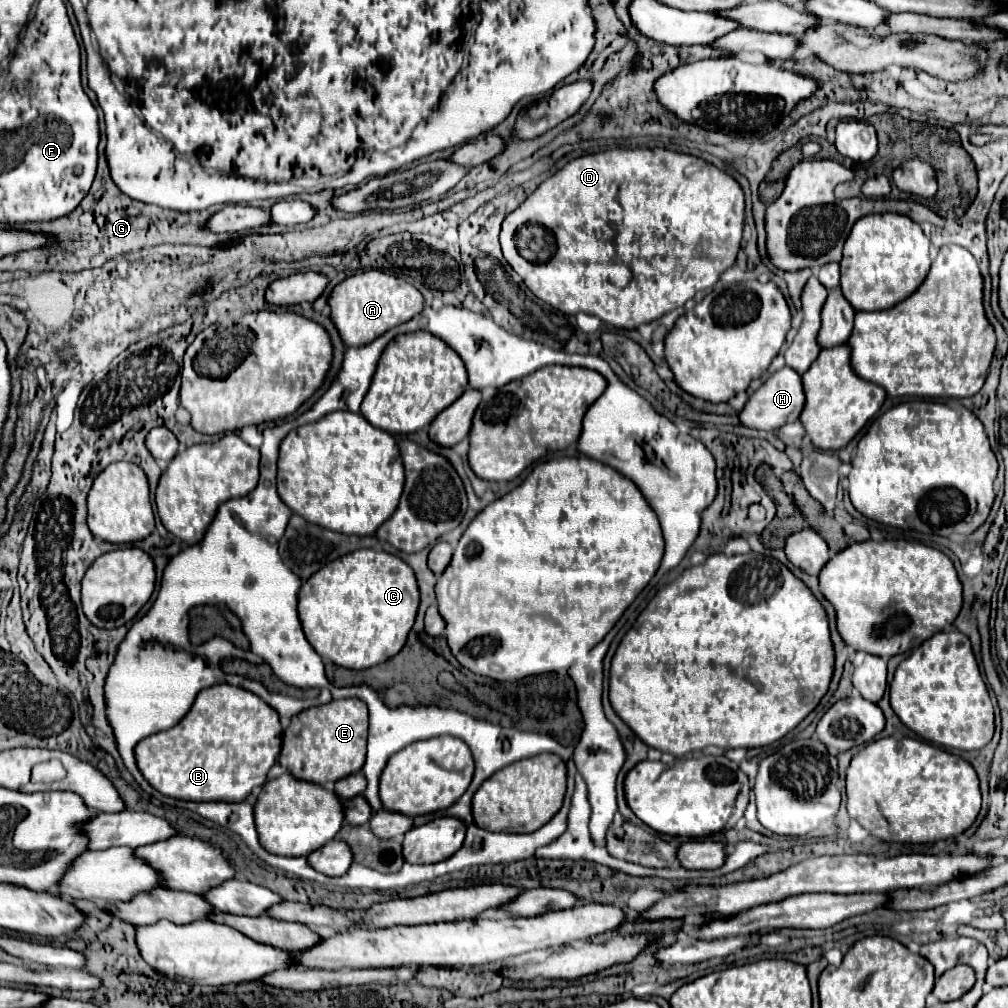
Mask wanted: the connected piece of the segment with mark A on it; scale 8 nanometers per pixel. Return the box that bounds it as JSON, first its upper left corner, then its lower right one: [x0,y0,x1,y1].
[329,270,423,346]

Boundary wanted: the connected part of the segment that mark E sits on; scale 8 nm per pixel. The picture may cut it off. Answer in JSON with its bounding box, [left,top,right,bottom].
[279,698,369,786]

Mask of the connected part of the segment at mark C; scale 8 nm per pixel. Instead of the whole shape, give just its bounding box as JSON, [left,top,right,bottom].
[299,550,421,670]

